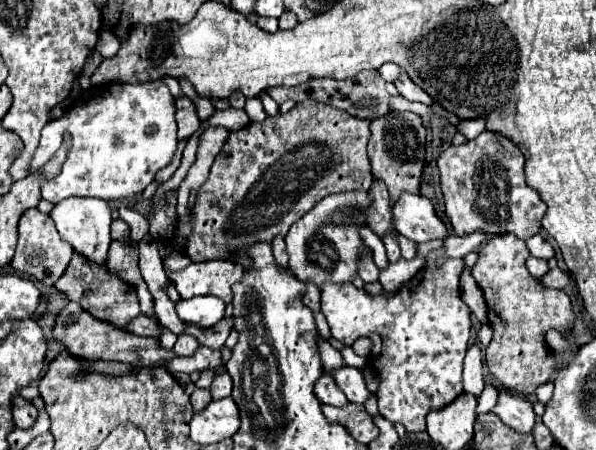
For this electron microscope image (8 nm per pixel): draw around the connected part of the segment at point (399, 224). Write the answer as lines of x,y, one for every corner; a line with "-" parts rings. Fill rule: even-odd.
403,193
401,199
393,205
393,217
397,233
415,243
445,239
449,235
445,223
437,217
433,203
423,195

